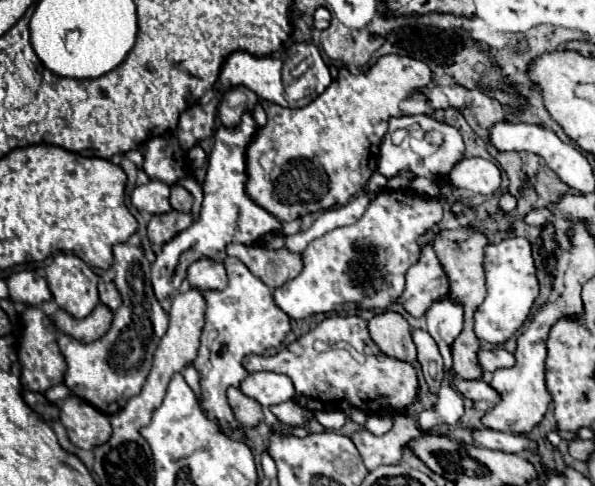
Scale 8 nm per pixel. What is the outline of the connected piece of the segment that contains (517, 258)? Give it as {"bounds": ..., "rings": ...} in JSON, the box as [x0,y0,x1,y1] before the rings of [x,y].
{"bounds":[475,237,539,345],"rings":[[[521,237],[505,239],[498,244],[489,243],[484,249],[483,268],[487,295],[475,311],[475,335],[481,341],[501,345],[525,323],[531,313],[533,301],[539,295],[531,243]]]}

